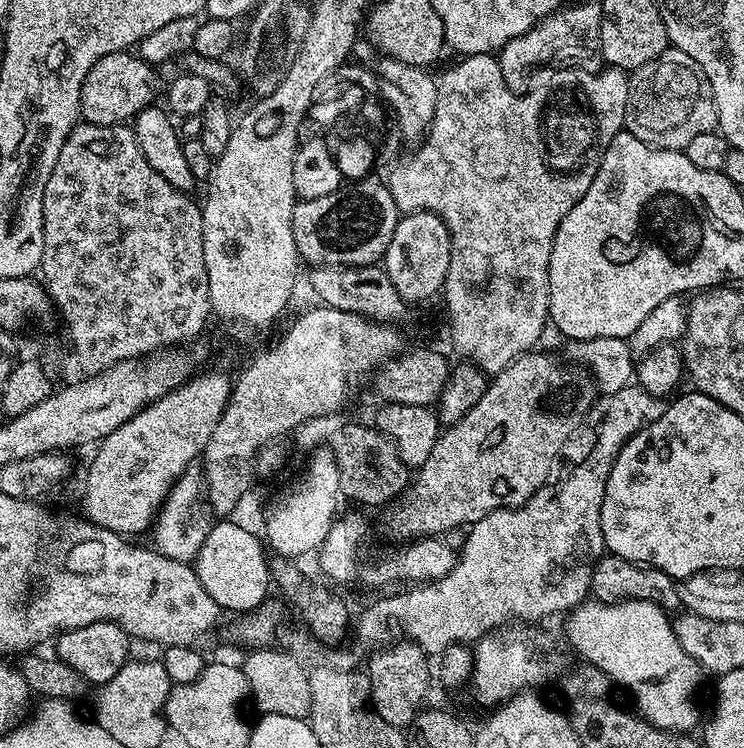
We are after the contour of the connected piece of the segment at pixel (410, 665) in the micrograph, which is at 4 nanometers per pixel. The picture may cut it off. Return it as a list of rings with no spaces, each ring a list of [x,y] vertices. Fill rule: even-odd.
[[[409,640],[397,641],[391,648],[377,649],[371,655],[366,671],[371,682],[372,708],[384,722],[402,730],[411,725],[413,717],[426,702],[430,688],[429,657]]]

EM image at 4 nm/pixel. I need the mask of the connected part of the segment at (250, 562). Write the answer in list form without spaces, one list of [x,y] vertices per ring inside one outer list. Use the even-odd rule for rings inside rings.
[[[224,518],[213,523],[206,534],[206,542],[202,542],[202,550],[198,550],[194,561],[198,578],[202,586],[206,586],[206,594],[210,594],[225,613],[250,612],[269,599],[270,560],[264,557],[266,548],[257,536],[250,529],[235,524],[232,518]]]

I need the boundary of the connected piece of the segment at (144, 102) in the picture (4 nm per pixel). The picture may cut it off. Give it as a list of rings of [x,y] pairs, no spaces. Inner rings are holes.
[[[131,51],[111,52],[98,62],[86,74],[80,99],[80,114],[83,123],[94,126],[114,126],[131,121],[144,108],[153,107],[156,87],[160,80],[156,77],[157,69],[140,59]]]

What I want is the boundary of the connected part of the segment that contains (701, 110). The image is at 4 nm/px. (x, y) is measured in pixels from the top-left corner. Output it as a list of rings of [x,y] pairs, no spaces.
[[[669,46],[658,58],[635,69],[628,77],[624,128],[630,134],[634,134],[634,138],[646,142],[651,148],[665,148],[671,152],[678,152],[686,146],[690,146],[690,141],[697,134],[717,131],[716,99],[710,82],[698,66],[698,62],[694,62],[694,58],[690,58],[690,54],[682,54],[682,50]]]

